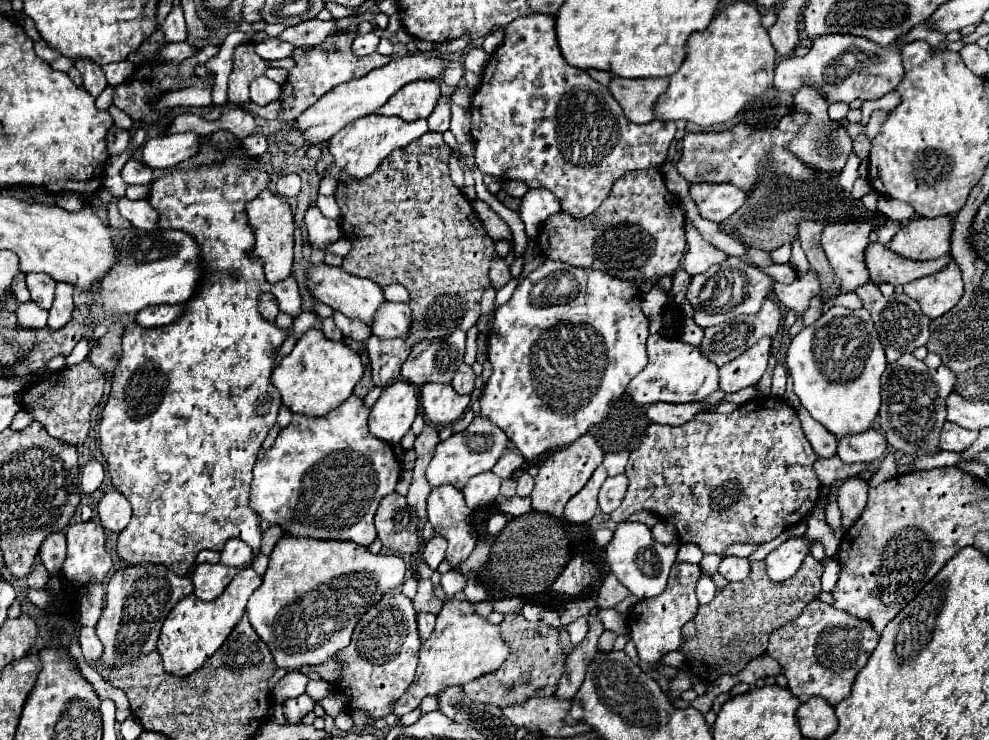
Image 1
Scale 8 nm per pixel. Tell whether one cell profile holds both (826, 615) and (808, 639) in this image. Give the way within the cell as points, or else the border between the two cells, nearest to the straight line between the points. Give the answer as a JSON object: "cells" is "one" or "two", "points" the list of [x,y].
{"cells":"one","points":[[814,628]]}

